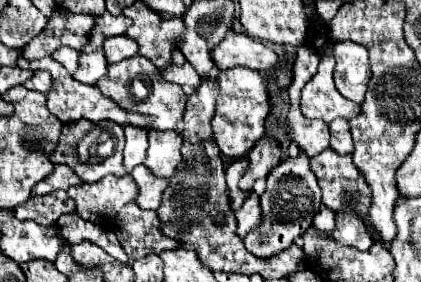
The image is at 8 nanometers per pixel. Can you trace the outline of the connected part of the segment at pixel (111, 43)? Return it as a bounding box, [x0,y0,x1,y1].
[105,36,137,64]

